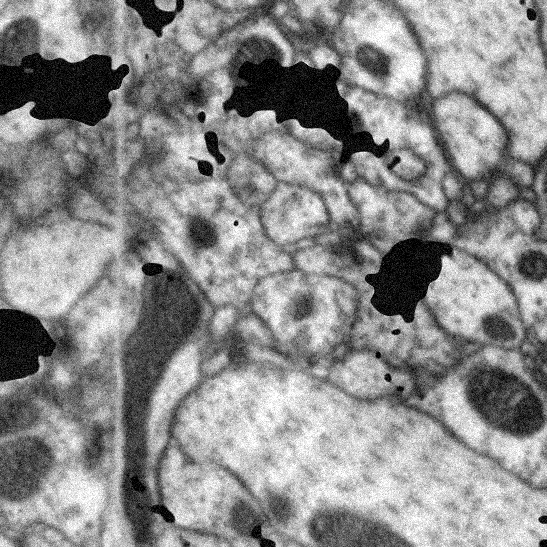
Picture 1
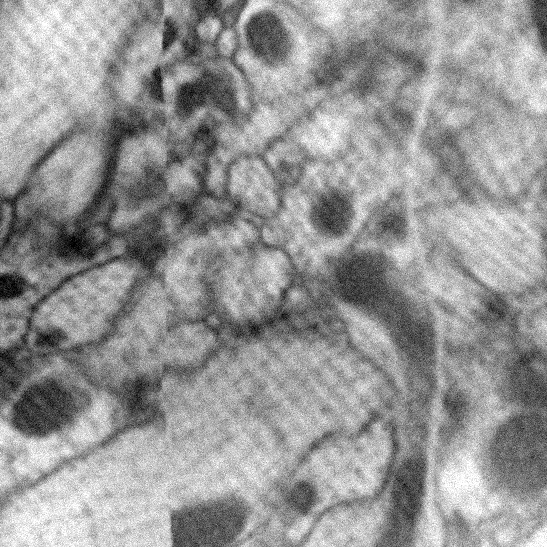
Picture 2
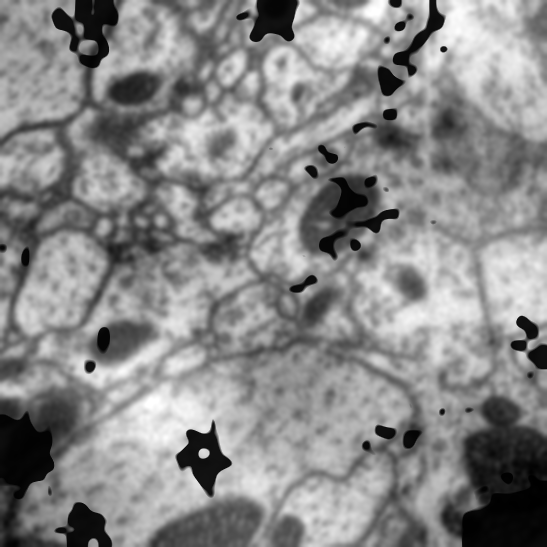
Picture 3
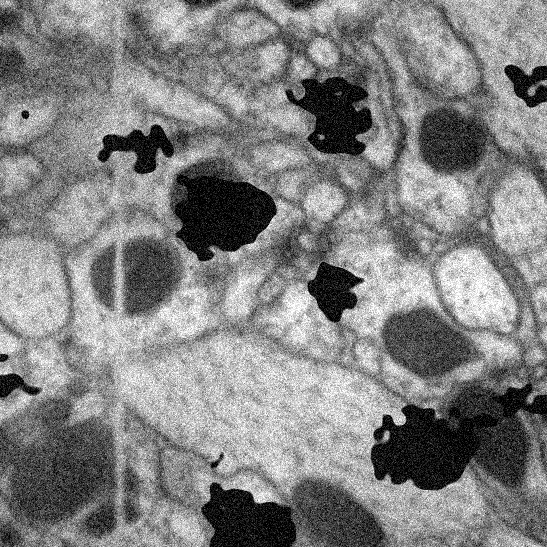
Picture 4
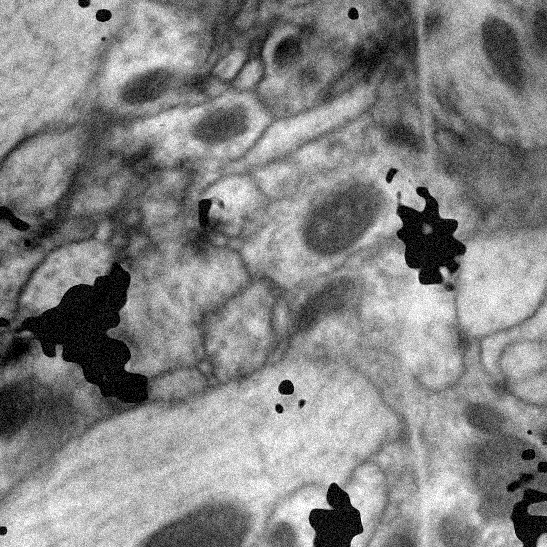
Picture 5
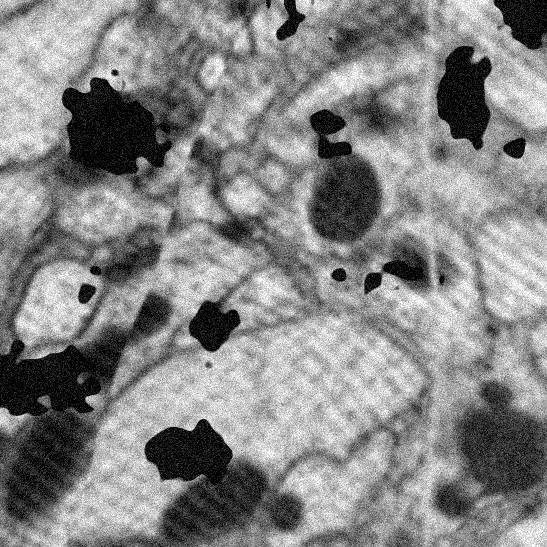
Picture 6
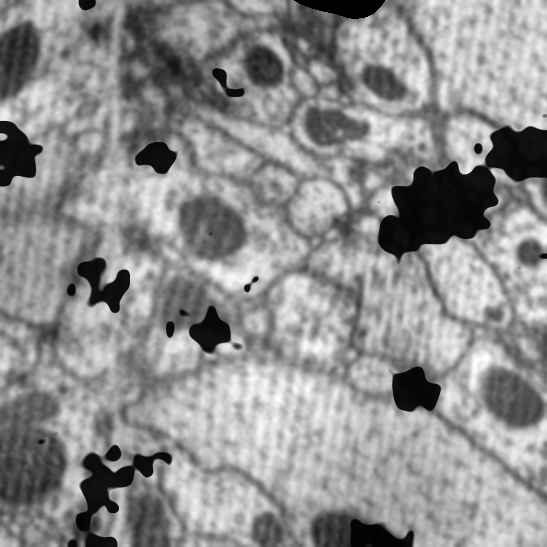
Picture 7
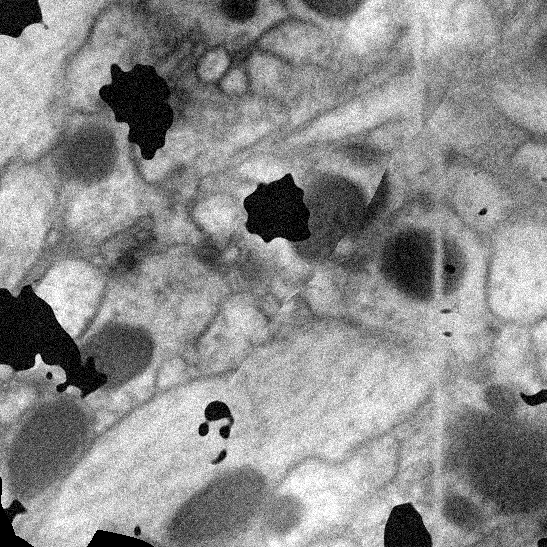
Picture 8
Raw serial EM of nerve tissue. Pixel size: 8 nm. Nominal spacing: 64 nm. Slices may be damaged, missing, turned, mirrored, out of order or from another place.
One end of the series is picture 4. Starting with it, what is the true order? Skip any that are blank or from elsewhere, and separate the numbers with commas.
4, 8, 6, 3, 5, 7, 2, 1

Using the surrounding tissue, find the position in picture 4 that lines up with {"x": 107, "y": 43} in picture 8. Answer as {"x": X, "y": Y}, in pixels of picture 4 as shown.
{"x": 428, "y": 30}

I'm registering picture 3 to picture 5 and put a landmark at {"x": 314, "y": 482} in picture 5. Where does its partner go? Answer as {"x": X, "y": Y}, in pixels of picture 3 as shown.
{"x": 324, "y": 470}

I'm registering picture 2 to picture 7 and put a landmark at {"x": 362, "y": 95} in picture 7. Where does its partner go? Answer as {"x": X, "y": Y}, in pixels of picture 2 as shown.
{"x": 175, "y": 55}

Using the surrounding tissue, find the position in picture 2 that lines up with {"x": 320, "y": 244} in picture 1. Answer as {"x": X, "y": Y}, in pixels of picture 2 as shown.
{"x": 236, "y": 216}

